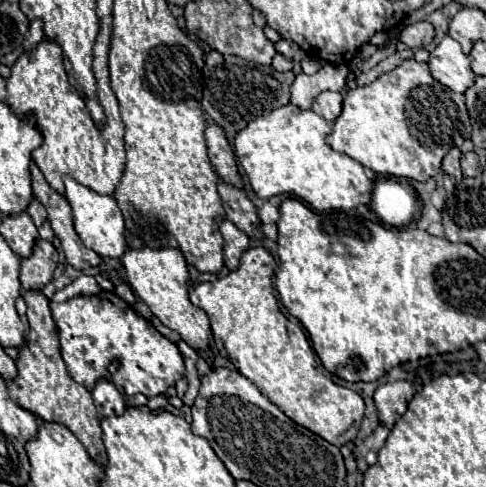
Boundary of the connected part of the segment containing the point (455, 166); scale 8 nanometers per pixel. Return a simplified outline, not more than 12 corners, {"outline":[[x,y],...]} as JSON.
{"outline":[[452,147],[442,161],[442,171],[462,181],[460,149]]}

